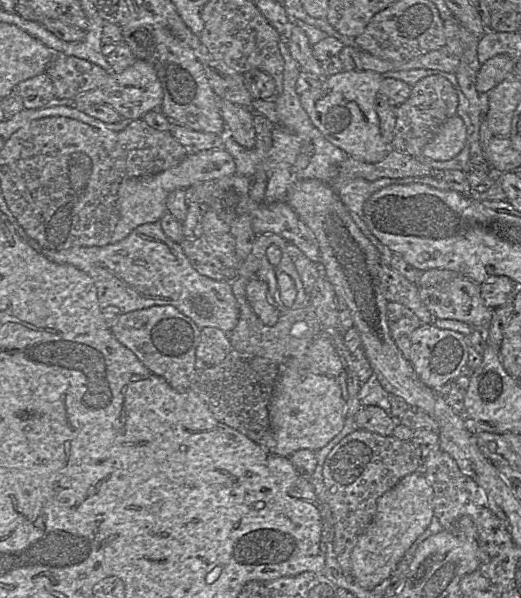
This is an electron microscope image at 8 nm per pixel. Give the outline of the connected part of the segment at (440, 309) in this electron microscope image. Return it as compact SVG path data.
M458 276L439 286L419 286L419 297L438 319L454 319L477 328L488 327L494 309L484 304L480 284Z

